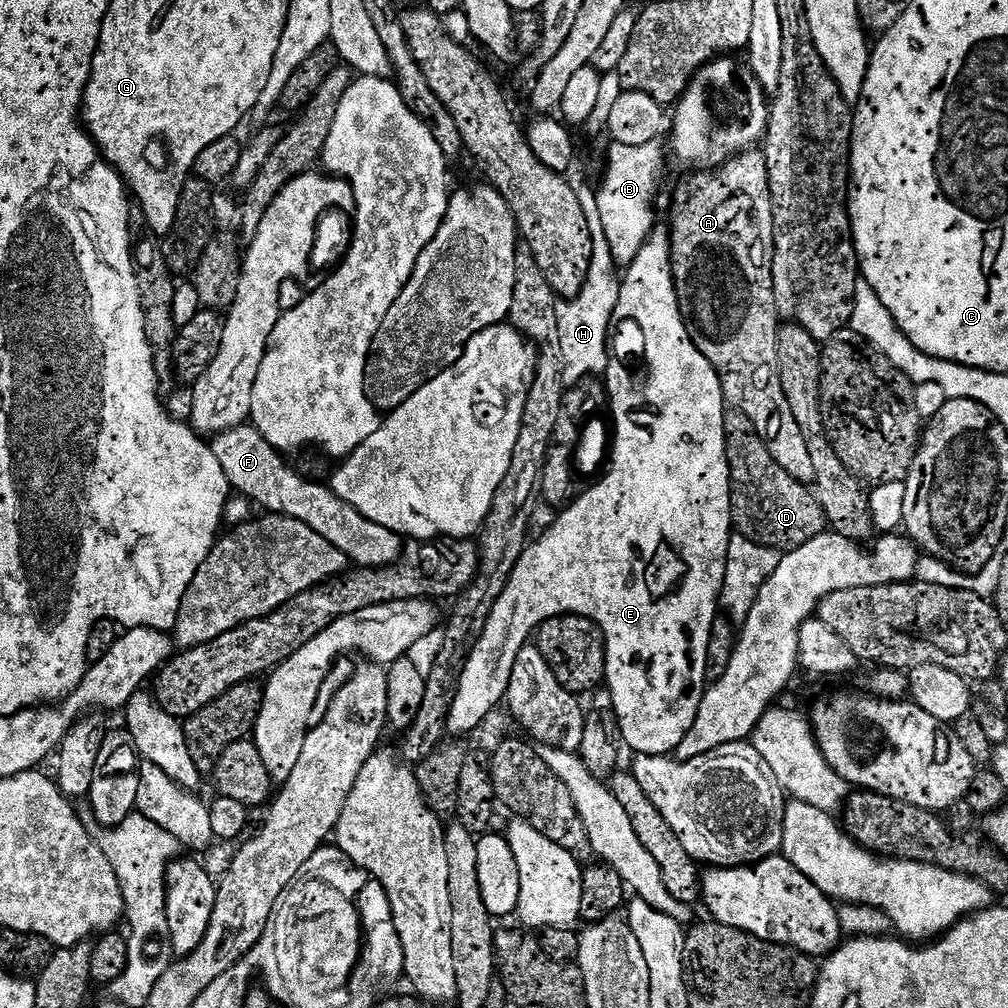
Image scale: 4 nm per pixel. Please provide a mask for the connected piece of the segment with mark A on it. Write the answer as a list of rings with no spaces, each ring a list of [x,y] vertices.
[[[749,150],[733,156],[715,170],[696,174],[688,184],[689,196],[676,208],[670,227],[672,241],[672,281],[680,299],[680,313],[695,348],[719,376],[725,403],[754,423],[770,456],[791,477],[811,485],[815,478],[806,441],[786,402],[778,370],[778,313],[774,298],[772,255],[774,254],[774,214],[770,202],[770,182],[763,151]]]

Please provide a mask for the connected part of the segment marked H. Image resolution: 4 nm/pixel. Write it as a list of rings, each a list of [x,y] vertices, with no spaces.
[[[572,165],[566,173],[571,189],[583,203],[583,213],[586,214],[587,228],[591,234],[591,270],[585,280],[577,299],[557,297],[555,302],[556,320],[558,320],[559,346],[563,358],[563,382],[565,387],[583,383],[586,379],[595,377],[594,374],[604,373],[610,366],[610,345],[608,333],[611,331],[614,309],[618,304],[621,293],[620,272],[611,254],[608,240],[604,236],[604,226],[597,212],[594,188],[587,184],[586,176],[580,172],[579,165]]]

